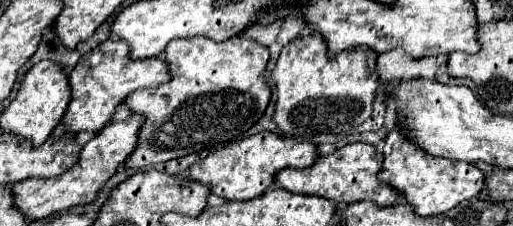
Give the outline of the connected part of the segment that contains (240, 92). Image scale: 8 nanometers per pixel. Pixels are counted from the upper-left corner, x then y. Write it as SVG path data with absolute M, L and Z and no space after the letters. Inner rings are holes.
M198 36L198 38L172 40L160 56L168 64L170 80L154 90L136 90L130 96L126 96L126 100L122 102L126 104L128 110L132 110L134 114L144 114L146 118L146 124L142 124L142 130L138 130L138 144L132 156L126 158L124 168L134 168L134 170L150 168L160 162L168 162L172 158L188 156L192 152L202 152L206 148L234 142L248 128L252 128L264 114L270 100L270 88L266 86L262 76L270 56L266 46L238 36L226 42L214 42L204 36Z

